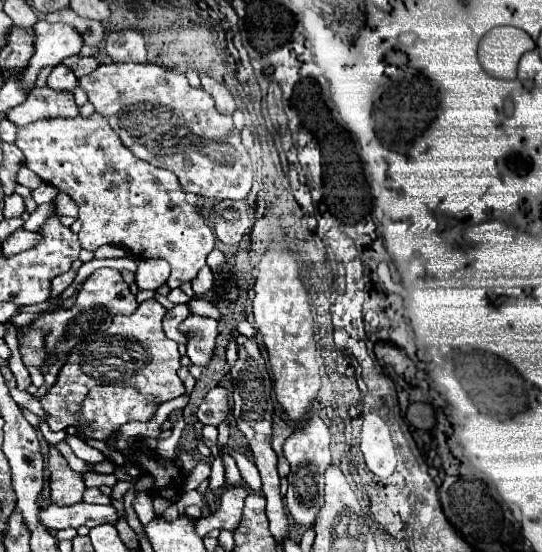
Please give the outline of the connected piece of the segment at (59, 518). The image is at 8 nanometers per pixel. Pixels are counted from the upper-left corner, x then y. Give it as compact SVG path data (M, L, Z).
M82 501L70 507L58 507L58 505L42 507L38 513L38 519L46 529L58 531L66 527L78 529L80 525L96 527L102 523L116 523L118 513L112 505L90 505Z

